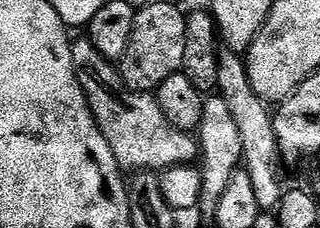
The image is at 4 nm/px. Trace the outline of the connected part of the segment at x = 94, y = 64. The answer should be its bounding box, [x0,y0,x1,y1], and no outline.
[72,37,197,173]

